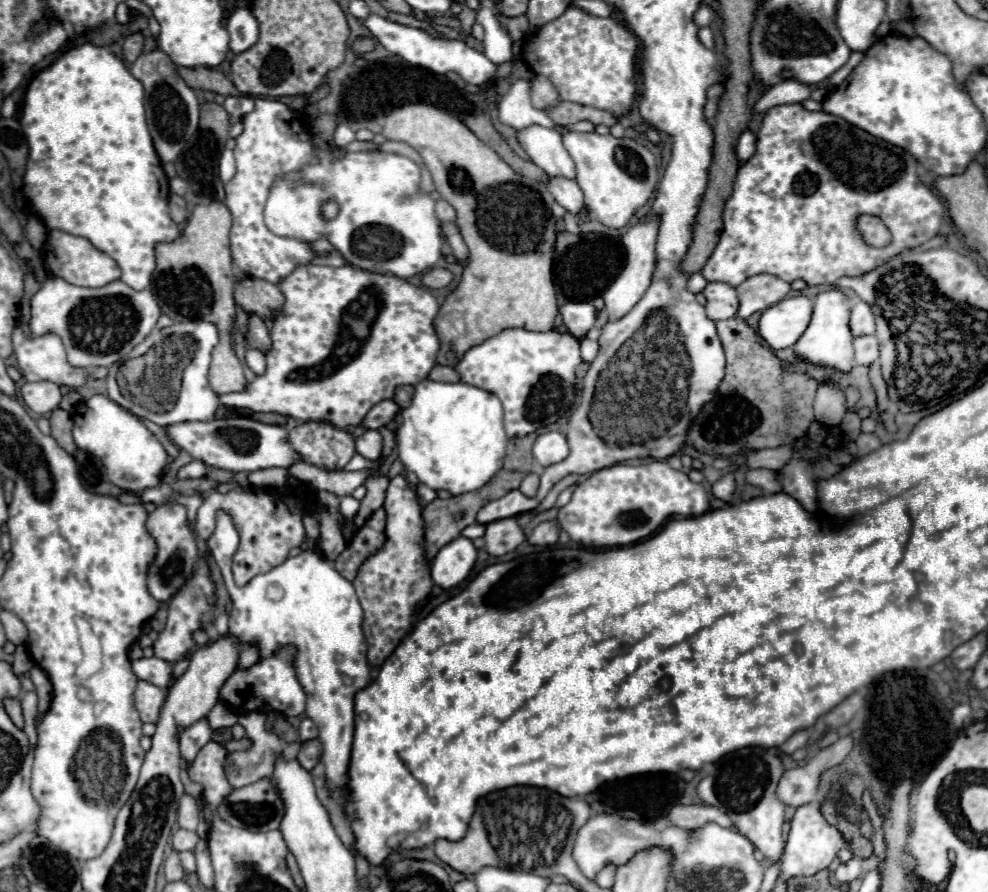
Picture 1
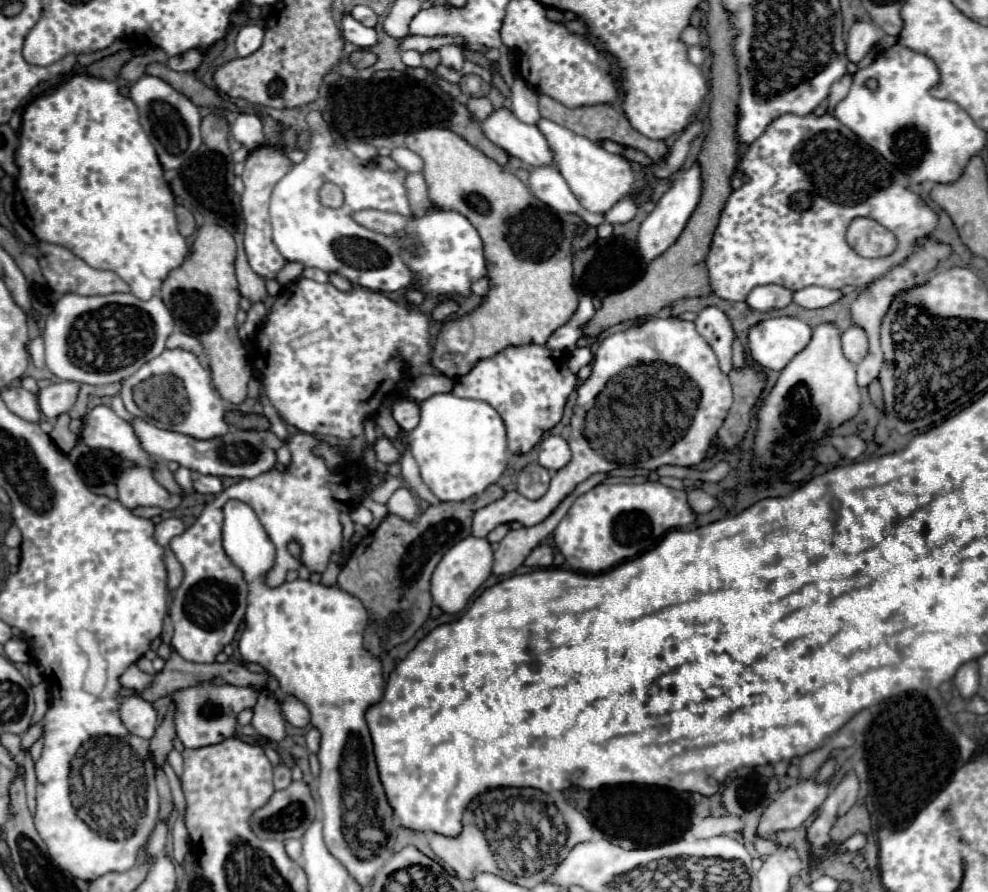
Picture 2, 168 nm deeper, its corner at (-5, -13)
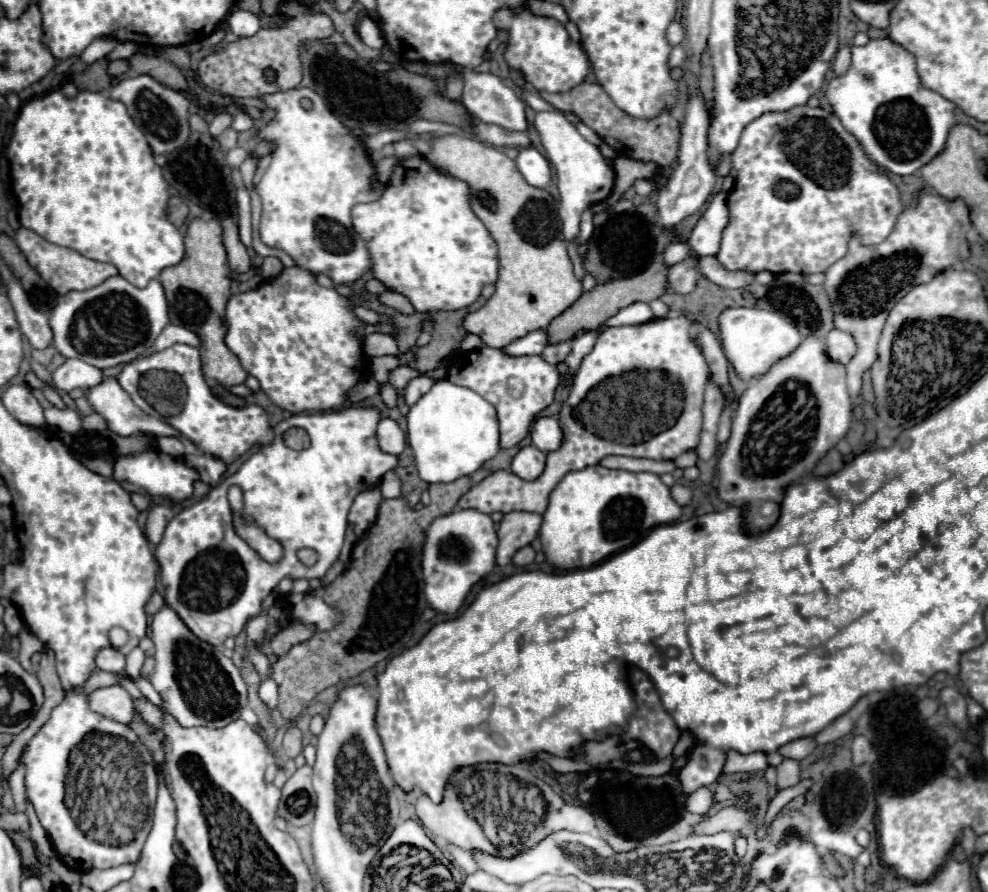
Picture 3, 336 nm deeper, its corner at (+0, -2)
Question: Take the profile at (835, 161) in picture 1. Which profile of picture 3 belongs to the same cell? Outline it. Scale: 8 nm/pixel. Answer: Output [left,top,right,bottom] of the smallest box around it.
[716,106,906,274]

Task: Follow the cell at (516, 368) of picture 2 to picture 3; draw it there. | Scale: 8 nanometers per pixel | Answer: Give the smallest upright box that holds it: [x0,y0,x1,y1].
[448,346,560,448]

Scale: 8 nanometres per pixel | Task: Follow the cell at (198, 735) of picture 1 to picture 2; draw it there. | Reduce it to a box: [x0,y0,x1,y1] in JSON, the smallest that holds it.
[171,681,259,749]

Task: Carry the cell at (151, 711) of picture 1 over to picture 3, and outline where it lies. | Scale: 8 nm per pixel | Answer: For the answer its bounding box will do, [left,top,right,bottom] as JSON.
[90,686,136,724]

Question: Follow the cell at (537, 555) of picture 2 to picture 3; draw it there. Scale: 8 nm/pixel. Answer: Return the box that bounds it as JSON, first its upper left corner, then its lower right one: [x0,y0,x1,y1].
[512,546,536,566]

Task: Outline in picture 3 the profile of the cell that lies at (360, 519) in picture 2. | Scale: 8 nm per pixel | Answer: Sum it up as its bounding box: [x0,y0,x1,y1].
[348,488,382,536]

